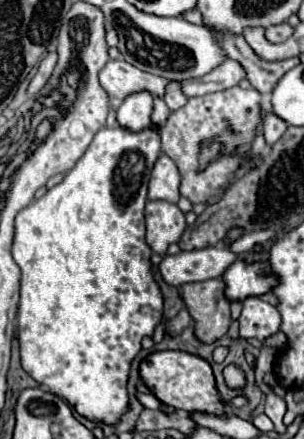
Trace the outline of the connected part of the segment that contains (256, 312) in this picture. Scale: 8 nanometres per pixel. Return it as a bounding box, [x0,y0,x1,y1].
[240,301,280,341]

